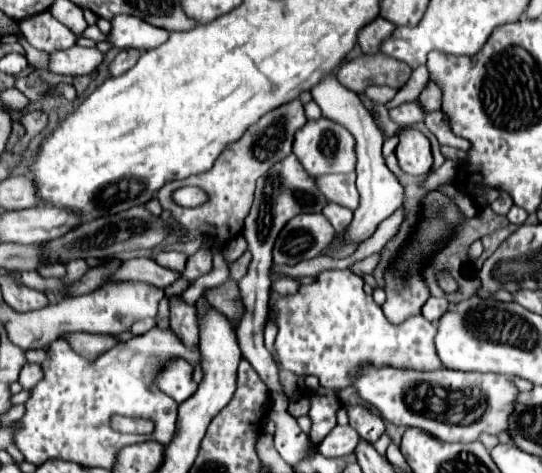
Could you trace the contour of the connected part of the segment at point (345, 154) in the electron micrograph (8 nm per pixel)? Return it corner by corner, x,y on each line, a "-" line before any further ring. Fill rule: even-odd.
327,118
309,120
295,134
293,154
299,158
303,168
311,178
319,178
321,174
349,174
355,170
355,142
349,130
345,130
337,122
329,122

